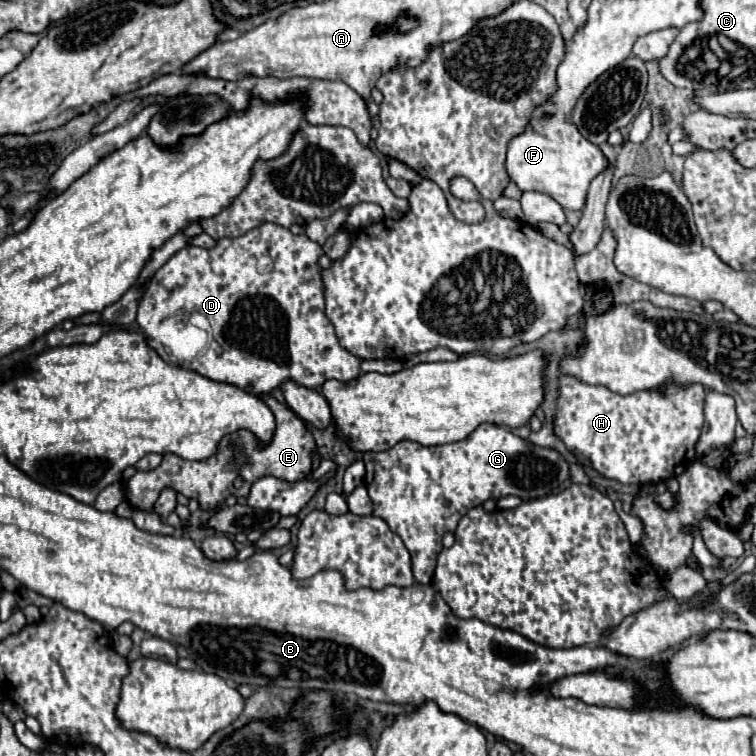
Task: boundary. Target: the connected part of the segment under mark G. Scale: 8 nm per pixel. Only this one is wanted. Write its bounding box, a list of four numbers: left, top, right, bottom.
[365,423,569,583]

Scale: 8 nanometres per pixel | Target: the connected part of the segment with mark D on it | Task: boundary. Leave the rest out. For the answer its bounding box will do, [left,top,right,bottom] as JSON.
[137,223,361,393]

